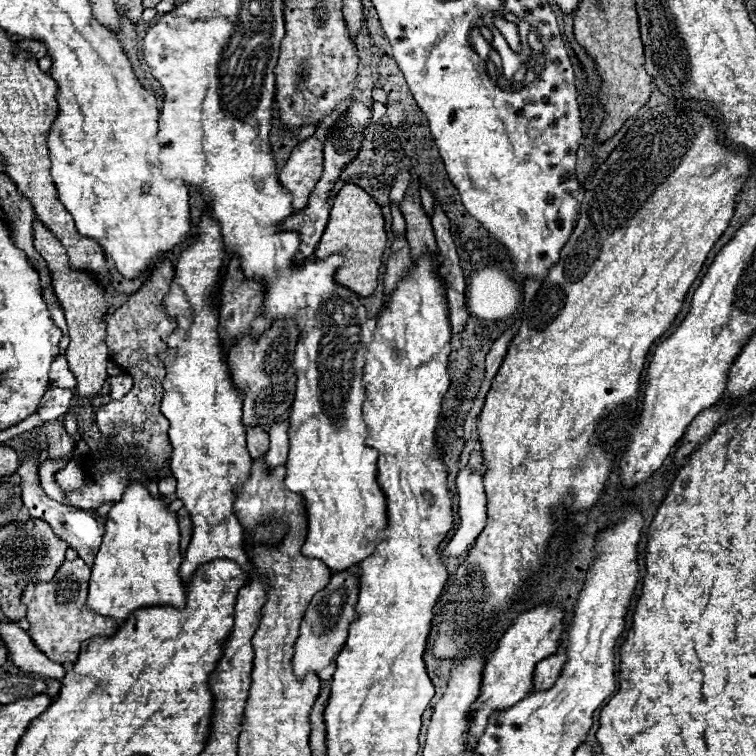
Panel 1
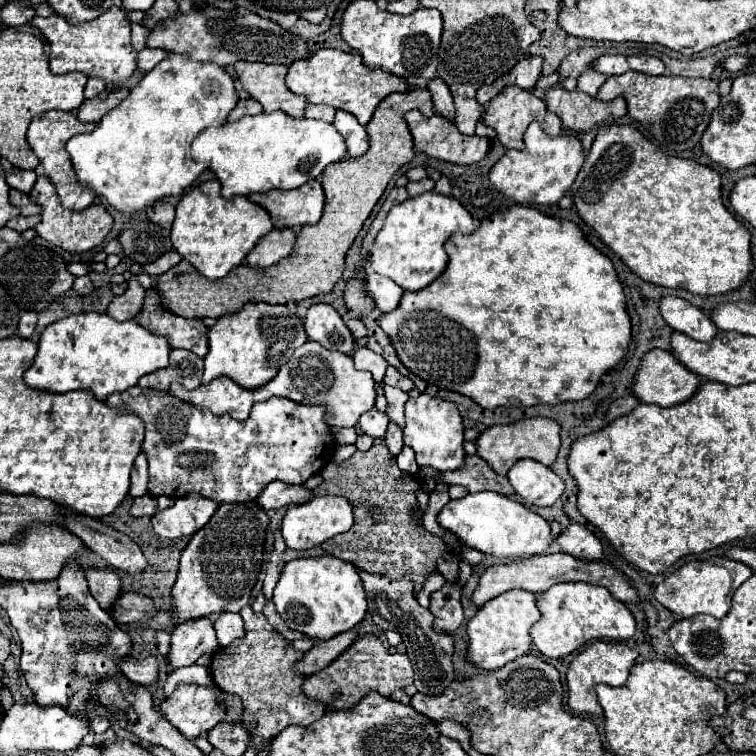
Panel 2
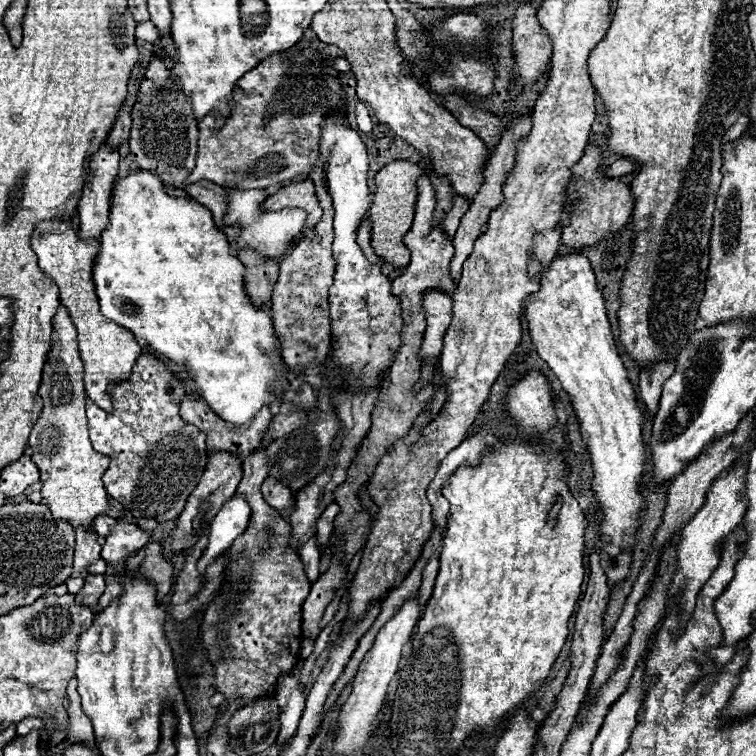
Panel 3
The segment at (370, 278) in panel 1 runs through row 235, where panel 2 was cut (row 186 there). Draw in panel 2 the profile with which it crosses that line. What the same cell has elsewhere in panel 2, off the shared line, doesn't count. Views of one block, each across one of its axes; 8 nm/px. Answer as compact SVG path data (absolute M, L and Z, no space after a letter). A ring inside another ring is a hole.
M408 84L406 92L390 94L378 104L372 120L366 124L370 136L368 152L360 158L344 158L334 162L322 172L320 182L326 196L324 214L318 224L300 228L294 250L288 258L280 260L280 264L274 264L272 268L266 268L264 272L256 272L254 268L248 268L248 264L242 264L220 280L210 280L198 274L190 262L182 260L178 266L158 276L156 288L164 298L164 306L184 318L220 318L240 310L248 302L286 304L290 300L298 302L330 292L344 272L346 252L360 232L364 220L370 216L392 176L414 158L412 134L404 120L404 114L414 108L422 114L434 114L434 102L428 88Z

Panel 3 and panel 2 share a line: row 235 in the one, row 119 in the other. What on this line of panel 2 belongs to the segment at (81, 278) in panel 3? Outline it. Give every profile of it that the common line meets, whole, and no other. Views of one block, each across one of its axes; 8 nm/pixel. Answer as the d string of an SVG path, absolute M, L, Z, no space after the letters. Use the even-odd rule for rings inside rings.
M50 110L50 112L36 116L28 128L28 146L32 148L32 152L40 160L40 174L46 176L54 184L62 206L68 210L74 210L74 212L88 208L94 202L94 196L92 196L92 192L88 192L88 188L80 188L80 184L72 172L70 156L64 146L72 136L92 132L94 128L96 128L96 124L84 124L76 118L74 112L62 112L62 110Z

